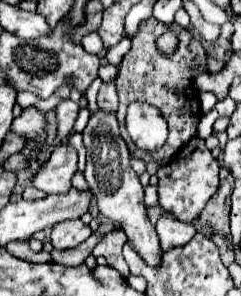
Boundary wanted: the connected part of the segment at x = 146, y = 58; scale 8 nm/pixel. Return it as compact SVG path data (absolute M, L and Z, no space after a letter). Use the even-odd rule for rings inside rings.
M154 16L140 24L138 32L132 36L130 50L126 52L126 56L122 58L122 62L118 66L118 76L116 76L116 86L118 86L118 96L120 96L120 110L116 114L118 116L118 124L120 124L120 136L126 140L128 148L130 148L130 152L134 156L142 158L142 152L136 148L136 144L130 140L130 136L128 136L128 132L124 128L126 108L134 100L144 100L144 102L160 108L162 116L168 122L168 140L166 140L166 144L160 150L156 150L156 154L158 154L156 160L160 162L160 166L170 162L174 158L174 154L180 148L184 148L196 136L196 128L198 128L202 110L200 110L198 92L194 88L194 78L208 70L206 60L208 58L206 58L206 52L202 48L202 42L198 38L194 38L186 28L182 28L178 24L166 26L166 24L158 22ZM166 30L174 30L178 34L178 38L180 38L178 50L174 54L170 54L170 56L162 56L156 50L156 38L160 34L164 34ZM192 68L196 68L198 72L192 74Z

